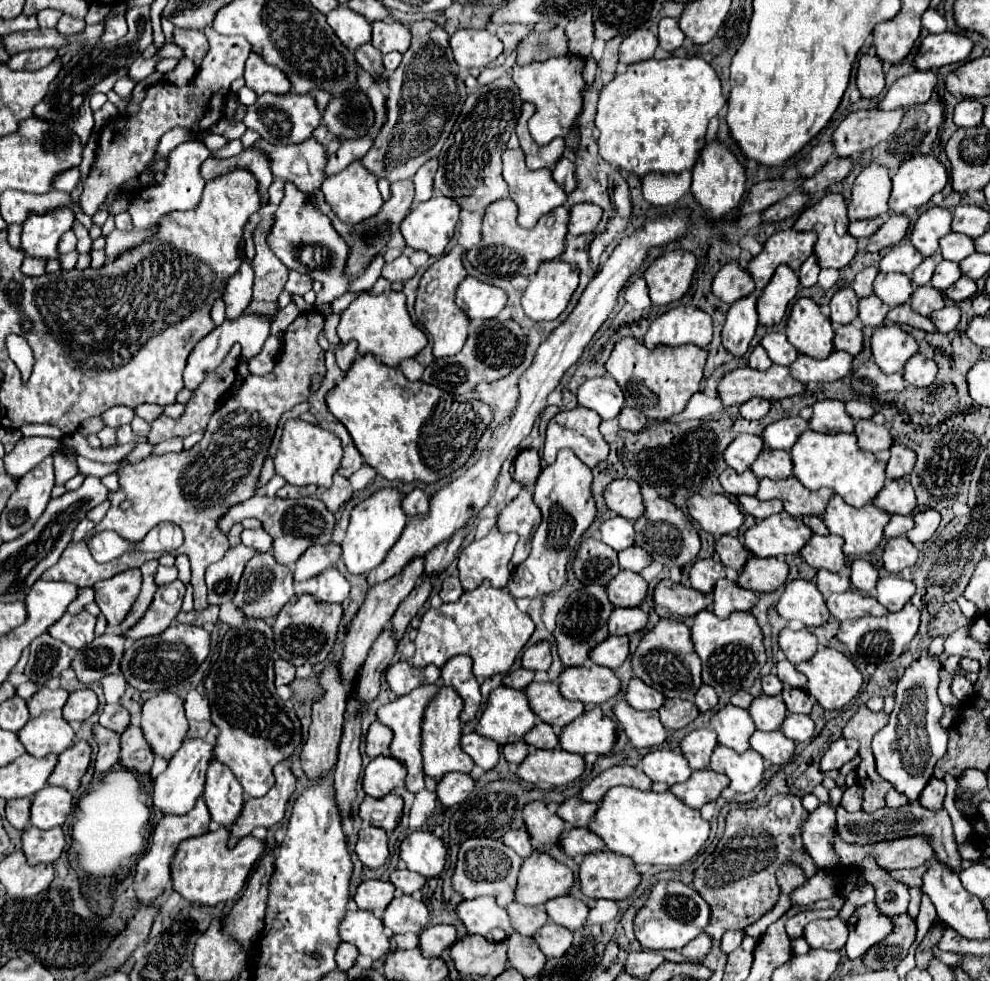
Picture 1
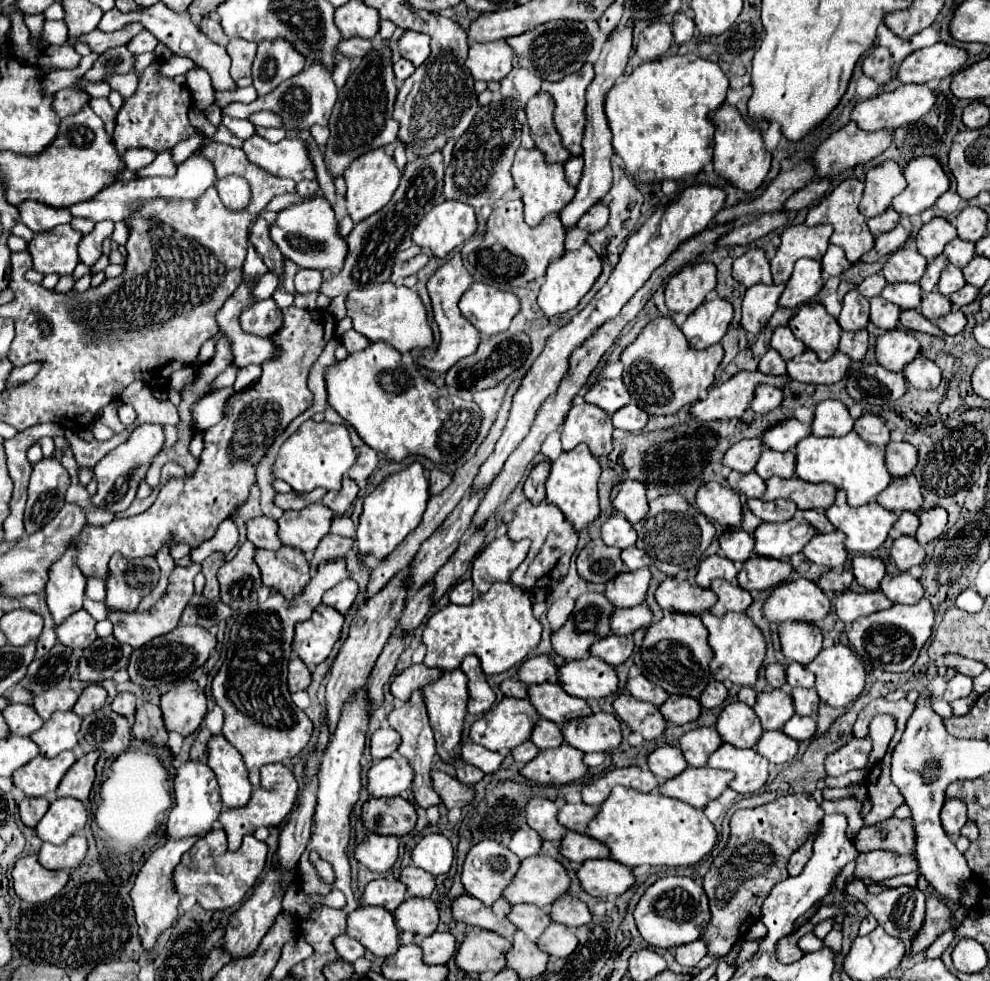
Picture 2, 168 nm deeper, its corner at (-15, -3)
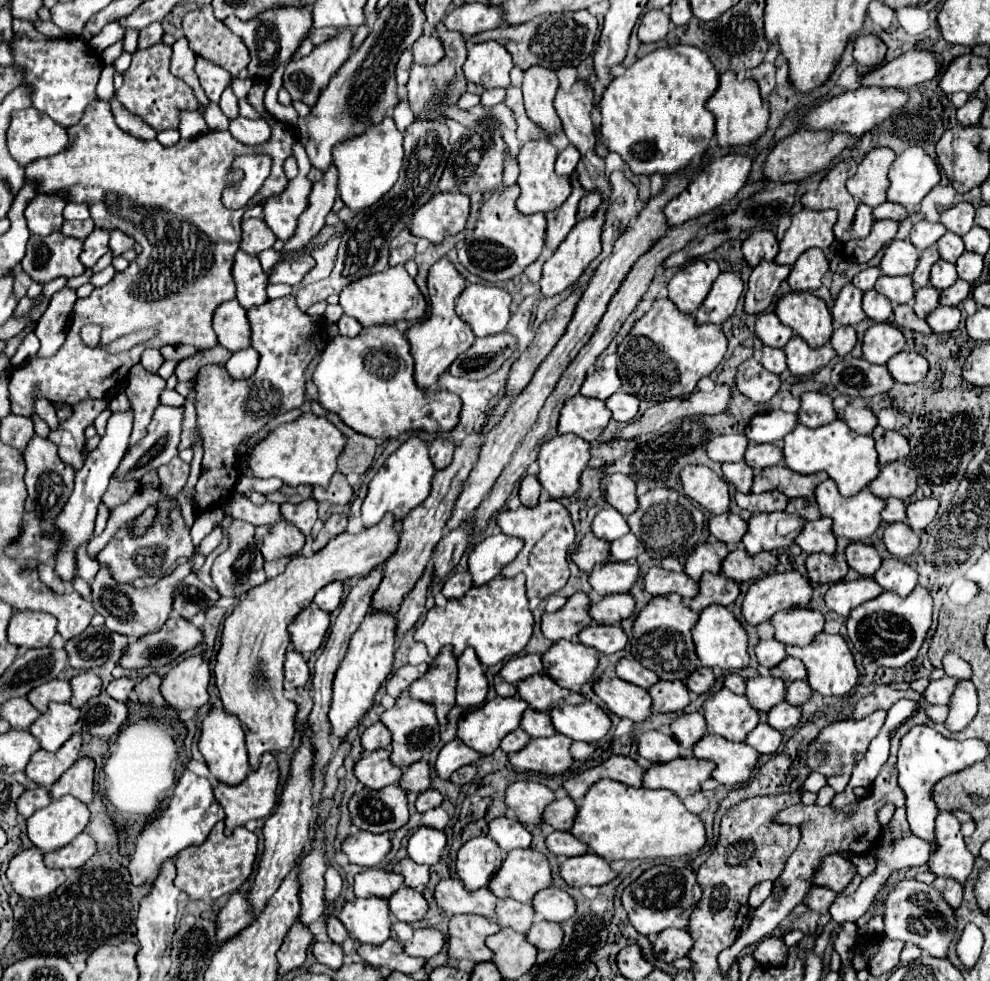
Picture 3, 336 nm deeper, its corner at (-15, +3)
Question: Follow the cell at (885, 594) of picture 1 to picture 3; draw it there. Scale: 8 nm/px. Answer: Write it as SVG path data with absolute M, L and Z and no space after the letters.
M884 558L874 580L888 592L908 596L918 586L918 572L900 558Z

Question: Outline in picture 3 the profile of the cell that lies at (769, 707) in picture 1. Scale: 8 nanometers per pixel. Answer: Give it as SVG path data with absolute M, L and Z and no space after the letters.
M756 676L746 680L746 698L758 712L768 712L786 700L786 684L774 676Z

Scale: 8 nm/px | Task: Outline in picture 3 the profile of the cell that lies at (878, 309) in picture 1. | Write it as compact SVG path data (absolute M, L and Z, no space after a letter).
M868 290L864 294L864 302L862 308L866 312L868 318L872 318L874 322L888 322L888 318L892 316L892 302L888 298L884 298L882 294L878 294L876 290Z

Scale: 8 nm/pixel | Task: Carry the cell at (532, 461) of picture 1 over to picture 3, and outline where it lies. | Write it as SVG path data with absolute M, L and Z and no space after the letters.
M524 476L522 484L520 484L520 502L524 506L536 506L540 490L542 490L542 486L538 482L538 476Z

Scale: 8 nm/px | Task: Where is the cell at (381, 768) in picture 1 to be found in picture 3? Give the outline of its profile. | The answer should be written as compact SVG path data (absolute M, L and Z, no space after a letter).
M384 748L366 752L364 758L356 762L354 774L366 788L372 788L372 790L398 784L402 778L402 770L390 762L390 750L384 750Z

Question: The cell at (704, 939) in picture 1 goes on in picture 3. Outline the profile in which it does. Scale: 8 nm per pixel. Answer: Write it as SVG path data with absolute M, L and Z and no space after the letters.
M668 928L668 930L660 932L660 936L656 936L656 940L652 944L654 944L654 952L660 960L674 962L678 958L688 956L690 948L694 946L694 940L686 930Z

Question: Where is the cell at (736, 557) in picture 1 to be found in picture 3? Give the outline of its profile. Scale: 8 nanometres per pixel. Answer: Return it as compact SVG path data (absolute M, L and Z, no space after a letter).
M726 512L720 516L712 516L708 522L708 530L716 540L724 544L738 544L746 534L748 524L740 516Z

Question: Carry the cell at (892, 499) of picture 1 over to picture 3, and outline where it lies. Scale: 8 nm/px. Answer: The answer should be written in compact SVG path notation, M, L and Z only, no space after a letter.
M904 462L886 464L880 476L868 486L870 492L882 500L900 498L906 500L916 492L916 472Z

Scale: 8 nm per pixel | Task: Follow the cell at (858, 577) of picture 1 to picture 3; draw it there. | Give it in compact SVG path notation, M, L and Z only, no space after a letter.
M852 542L846 548L846 562L852 570L856 570L860 576L874 576L880 568L880 556L878 552L862 542Z

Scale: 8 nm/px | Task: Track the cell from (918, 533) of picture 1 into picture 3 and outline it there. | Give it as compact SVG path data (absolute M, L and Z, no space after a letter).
M924 498L924 500L916 500L906 508L906 516L908 516L908 524L910 528L920 534L938 514L938 506L940 502L936 498Z

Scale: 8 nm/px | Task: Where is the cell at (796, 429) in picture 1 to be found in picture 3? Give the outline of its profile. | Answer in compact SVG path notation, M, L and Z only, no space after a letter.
M772 410L758 414L754 420L750 420L746 428L746 436L750 442L780 442L786 434L790 434L798 426L798 414L790 414L784 410Z

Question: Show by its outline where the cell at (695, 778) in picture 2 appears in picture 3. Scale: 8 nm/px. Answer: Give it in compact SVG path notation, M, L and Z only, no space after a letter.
M694 756L676 758L668 764L658 764L646 770L644 786L646 788L666 788L672 790L680 800L690 794L700 792L702 782L712 778L716 764L710 760L700 760Z

